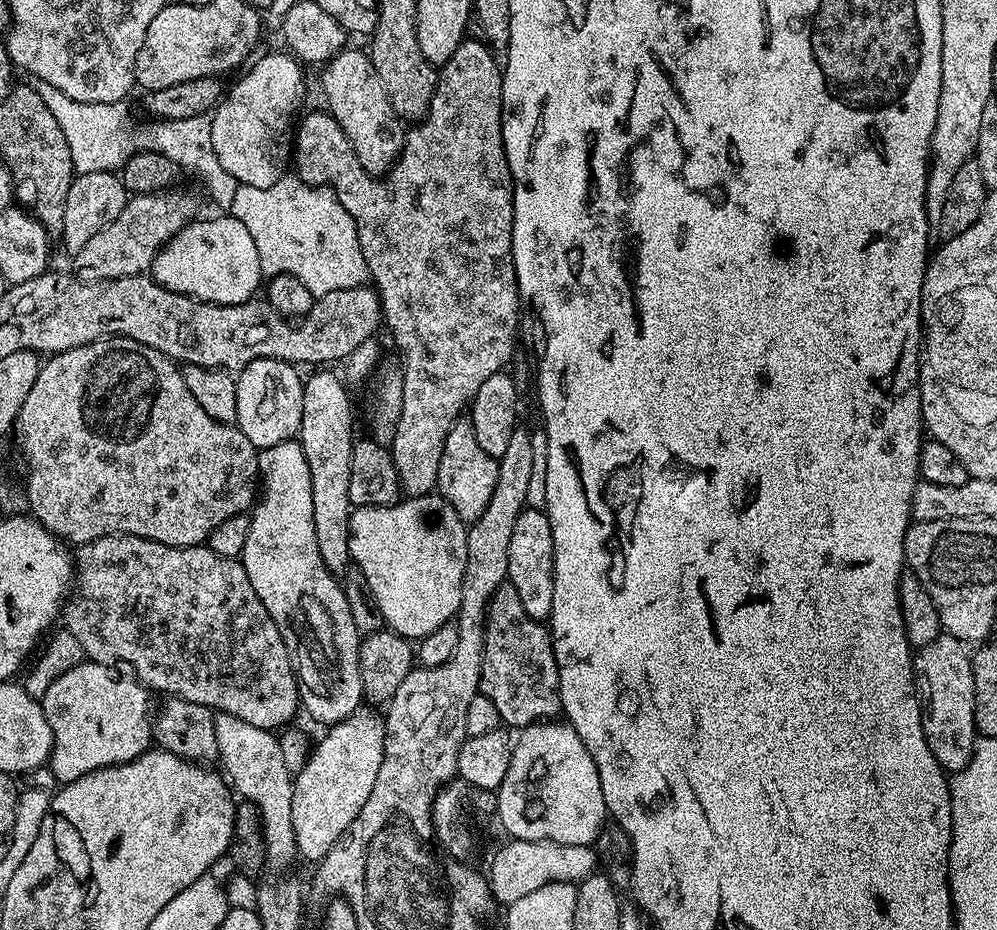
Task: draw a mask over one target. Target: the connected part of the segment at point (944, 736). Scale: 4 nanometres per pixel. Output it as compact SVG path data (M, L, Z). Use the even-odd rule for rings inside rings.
M939 634L921 645L912 657L912 674L920 697L920 717L926 742L945 773L954 774L968 765L978 739L974 722L974 674L965 645L953 636Z

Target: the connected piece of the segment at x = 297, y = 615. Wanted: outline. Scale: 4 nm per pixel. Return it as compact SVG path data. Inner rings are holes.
M276 488L276 504L284 500L284 512L264 528L264 536L272 532L272 540L280 540L280 548L276 548L276 556L280 556L280 564L276 568L268 568L260 556L268 556L264 548L252 548L252 544L260 544L264 536L260 536L260 528L256 528L251 520L248 521L248 533L246 534L246 546L242 563L246 574L250 578L250 586L254 586L254 594L262 598L262 606L274 618L282 638L286 642L289 653L294 654L294 667L299 683L305 693L312 692L312 696L305 695L302 700L302 708L309 712L314 719L325 726L333 726L341 720L351 716L361 707L364 687L360 682L360 670L358 655L360 650L361 633L356 633L356 620L352 617L352 608L344 597L344 592L339 588L333 573L322 562L322 554L318 550L318 538L314 534L314 494L308 496L308 492L296 492L296 488L284 488L284 496L280 496L280 488ZM300 500L308 500L308 520L296 512L296 504Z

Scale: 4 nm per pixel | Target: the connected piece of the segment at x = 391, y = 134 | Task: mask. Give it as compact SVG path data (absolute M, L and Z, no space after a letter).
M352 50L343 52L337 53L327 61L326 67L323 69L323 71L325 70L324 90L328 94L329 106L327 105L327 107L330 109L330 115L340 124L340 129L344 131L348 141L352 143L352 149L358 162L367 170L369 176L380 178L384 176L383 172L385 174L391 173L396 167L404 150L406 128L400 117L396 115L395 110L392 109L390 98L382 86L382 78L378 78L371 59L365 53L363 56L362 53Z

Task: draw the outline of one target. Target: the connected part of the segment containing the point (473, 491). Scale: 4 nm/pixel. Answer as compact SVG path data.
M457 419L449 433L446 434L445 445L442 446L441 464L438 466L436 488L439 495L444 497L444 501L450 506L454 506L458 518L462 518L465 525L471 526L484 513L490 498L494 494L494 486L498 482L499 469L499 459L486 454L486 450L482 450L482 446L478 446L478 438L474 438L471 419Z

